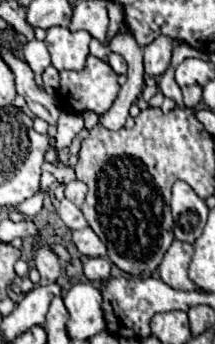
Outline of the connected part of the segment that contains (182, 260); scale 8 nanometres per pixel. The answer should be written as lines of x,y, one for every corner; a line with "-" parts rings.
174,241
158,267
162,281
172,289
196,291
198,287
188,279
188,265
192,261
192,255
194,255
194,249
190,243

